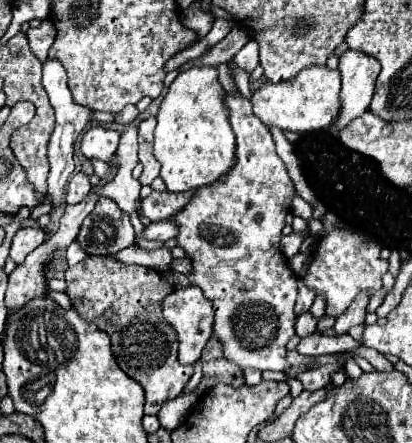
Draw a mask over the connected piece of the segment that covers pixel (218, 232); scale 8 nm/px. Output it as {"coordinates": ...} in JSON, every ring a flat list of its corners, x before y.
{"coordinates":[[229,96,229,120,233,124,233,132,237,136,237,150,235,150,235,164,233,168,215,180,209,186,203,186,195,192,189,204,179,210,175,216,167,218,177,226,177,246,181,246,191,260,191,272,181,274,167,270,161,276,173,288,185,286,199,286,203,294,213,302,215,308,215,324,213,332,221,342,223,356,227,362,239,366,241,370,279,370,287,372,287,342,295,336,295,300,297,300,297,276,287,266,287,258,281,250,281,230,285,226,285,216,291,210,291,198,295,194,293,180,277,156,273,136,269,128,253,116,253,104,243,96]]}

